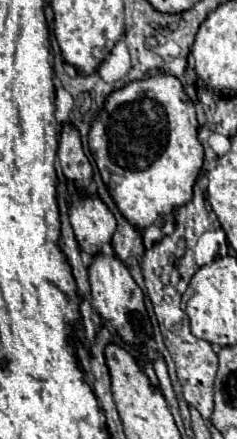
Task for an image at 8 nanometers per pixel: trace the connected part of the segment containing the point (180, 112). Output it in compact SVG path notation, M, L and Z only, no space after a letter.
M156 74L142 80L132 80L120 90L114 90L98 114L88 136L90 150L96 166L106 182L112 198L116 200L124 218L140 230L152 224L162 224L174 208L192 200L192 186L202 168L204 152L198 142L198 120L194 102L186 96L182 82L170 74Z

